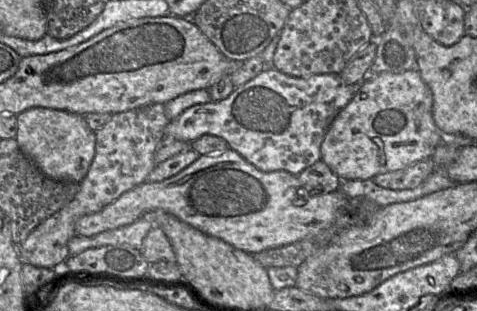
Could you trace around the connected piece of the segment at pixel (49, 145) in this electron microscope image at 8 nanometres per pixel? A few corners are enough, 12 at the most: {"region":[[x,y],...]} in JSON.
{"region":[[34,107],[16,141],[47,177],[80,183],[95,156],[84,116]]}

